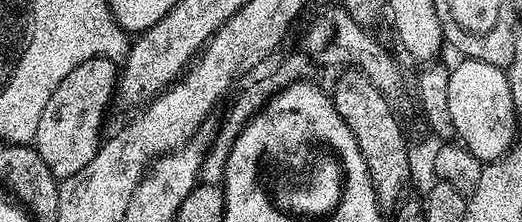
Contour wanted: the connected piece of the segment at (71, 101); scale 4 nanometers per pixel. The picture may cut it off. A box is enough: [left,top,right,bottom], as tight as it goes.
[34,59,117,180]

